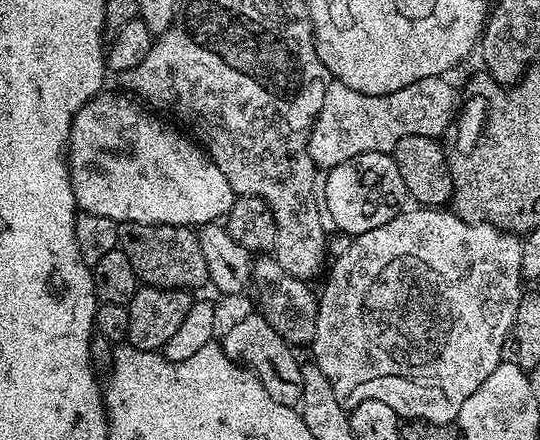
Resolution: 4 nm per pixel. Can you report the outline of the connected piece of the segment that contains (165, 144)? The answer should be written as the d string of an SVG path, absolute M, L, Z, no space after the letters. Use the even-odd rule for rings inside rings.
M123 93L107 94L93 96L71 122L65 158L76 208L97 217L109 217L117 224L160 223L198 229L205 223L222 220L237 196L206 150L182 130L174 131L170 122L162 123L158 114L144 109L134 98Z

